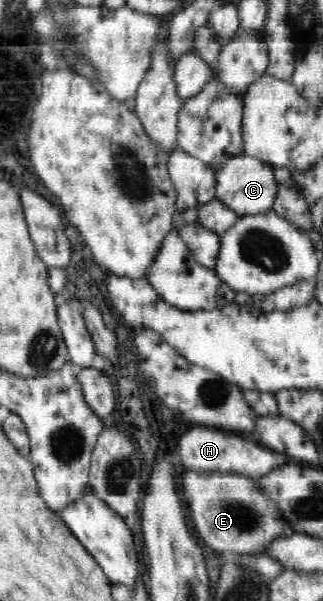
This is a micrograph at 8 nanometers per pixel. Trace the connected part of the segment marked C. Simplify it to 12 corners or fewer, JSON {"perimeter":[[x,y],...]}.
{"perimeter":[[247,154],[215,168],[215,197],[238,217],[272,209],[274,169]]}

